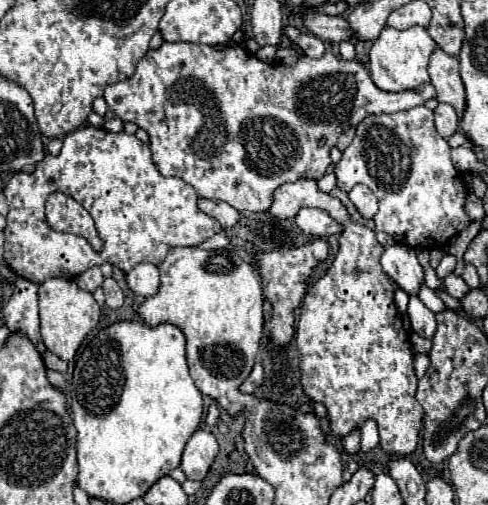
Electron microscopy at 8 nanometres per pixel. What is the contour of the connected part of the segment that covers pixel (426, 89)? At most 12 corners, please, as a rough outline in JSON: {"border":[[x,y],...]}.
{"border":[[162,43],[104,99],[238,211],[436,97],[326,51]]}

